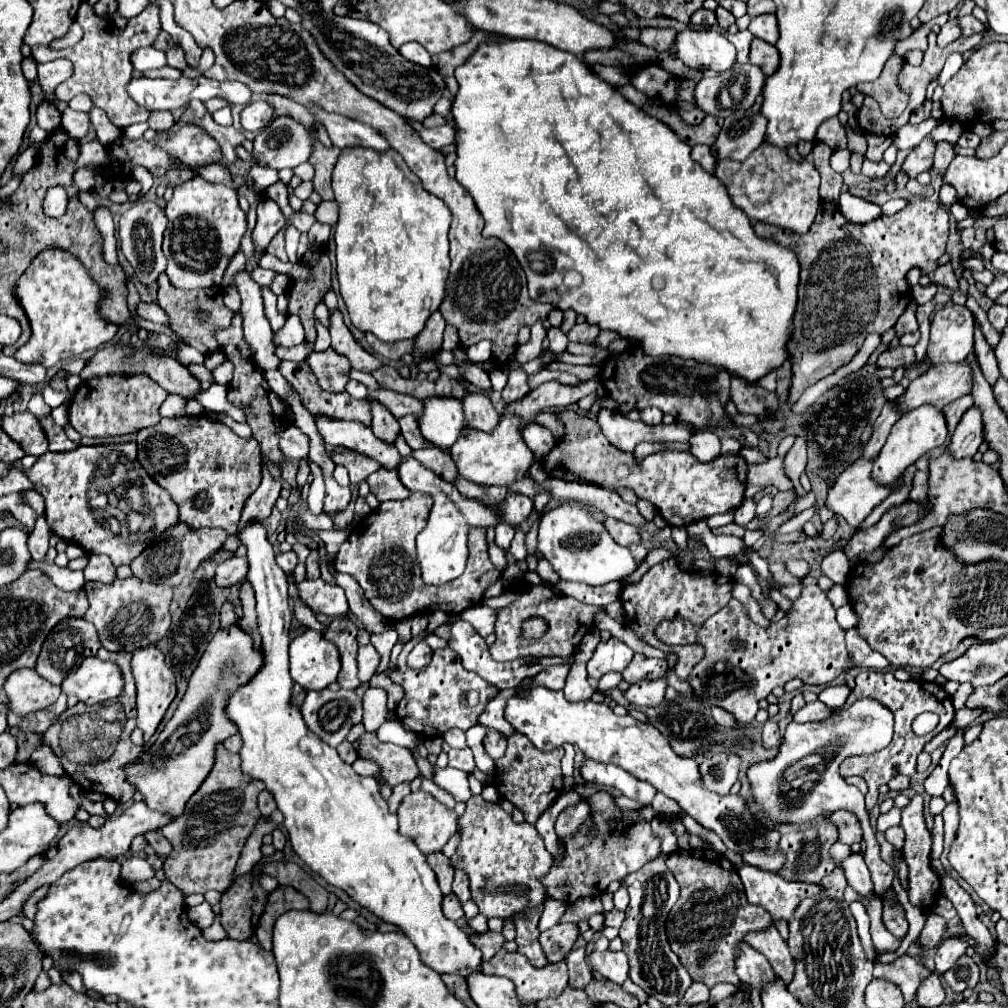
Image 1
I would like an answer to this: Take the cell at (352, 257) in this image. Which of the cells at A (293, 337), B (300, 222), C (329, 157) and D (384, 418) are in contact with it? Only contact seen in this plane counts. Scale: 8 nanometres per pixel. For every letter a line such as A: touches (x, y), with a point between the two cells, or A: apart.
A: apart
B: apart
C: touches (334, 165)
D: apart

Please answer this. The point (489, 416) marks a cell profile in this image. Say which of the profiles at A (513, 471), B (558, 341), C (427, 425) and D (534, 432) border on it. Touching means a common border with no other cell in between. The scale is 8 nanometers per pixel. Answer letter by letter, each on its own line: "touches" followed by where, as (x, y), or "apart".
A: touches (485, 430)
B: apart
C: touches (463, 413)
D: apart

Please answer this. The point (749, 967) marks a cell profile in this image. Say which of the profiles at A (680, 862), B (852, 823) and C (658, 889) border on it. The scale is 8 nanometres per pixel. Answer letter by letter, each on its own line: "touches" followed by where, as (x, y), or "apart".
A: touches (733, 961)
B: apart
C: apart

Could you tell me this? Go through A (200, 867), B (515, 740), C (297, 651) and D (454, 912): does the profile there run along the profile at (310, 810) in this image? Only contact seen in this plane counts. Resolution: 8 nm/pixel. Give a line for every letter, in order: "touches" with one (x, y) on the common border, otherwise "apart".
A: touches (248, 774)
B: apart
C: touches (289, 661)
D: touches (444, 913)

